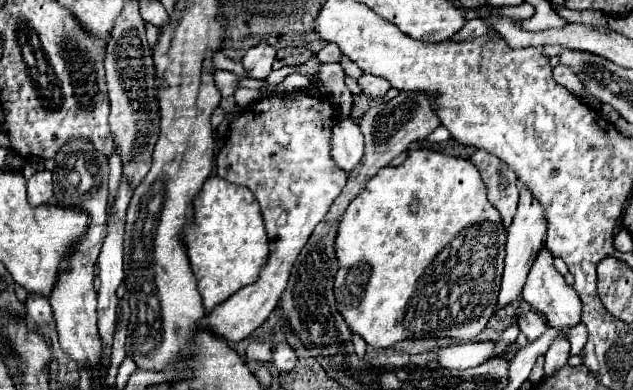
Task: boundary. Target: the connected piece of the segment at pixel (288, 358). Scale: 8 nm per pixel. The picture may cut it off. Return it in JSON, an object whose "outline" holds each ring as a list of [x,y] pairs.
{"outline":[[[276,344],[272,348],[272,354],[274,354],[272,356],[272,364],[278,370],[284,370],[284,372],[292,370],[296,366],[296,362],[298,362],[298,352],[290,344]]]}

